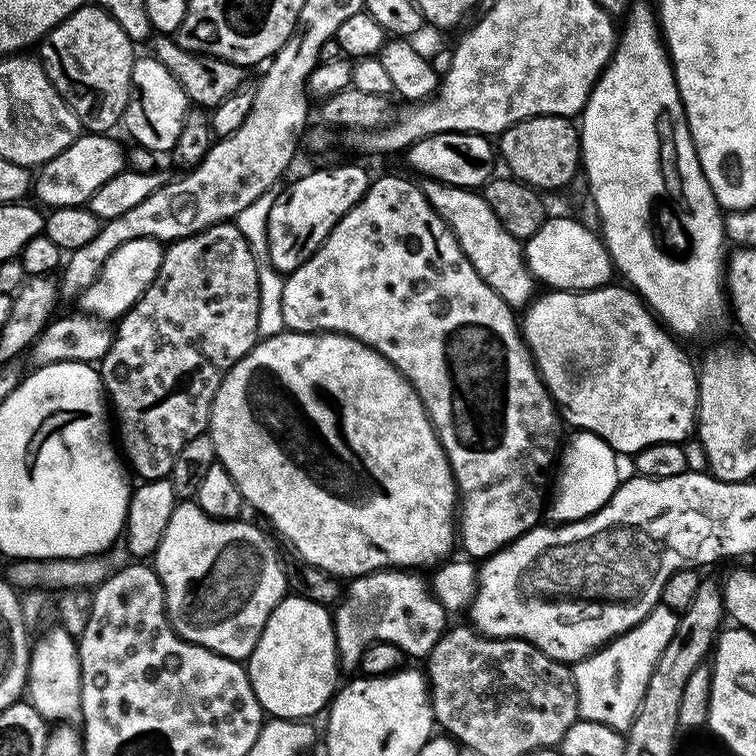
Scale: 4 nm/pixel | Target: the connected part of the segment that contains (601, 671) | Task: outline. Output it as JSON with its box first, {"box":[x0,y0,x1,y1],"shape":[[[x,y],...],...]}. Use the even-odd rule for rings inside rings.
{"box":[572,606,677,733],"shape":[[[658,606],[646,614],[641,624],[608,641],[599,652],[575,661],[572,677],[576,679],[579,719],[602,722],[618,733],[627,733],[646,694],[646,682],[650,682],[658,658],[666,650],[666,642],[674,638],[677,619],[677,613]]]}

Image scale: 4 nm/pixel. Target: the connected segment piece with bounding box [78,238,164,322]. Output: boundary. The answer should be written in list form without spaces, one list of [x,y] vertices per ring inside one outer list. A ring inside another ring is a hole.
[[[154,238],[132,239],[120,245],[108,256],[94,283],[78,297],[79,309],[102,322],[114,322],[120,319],[157,276],[164,257],[163,249],[163,245]]]

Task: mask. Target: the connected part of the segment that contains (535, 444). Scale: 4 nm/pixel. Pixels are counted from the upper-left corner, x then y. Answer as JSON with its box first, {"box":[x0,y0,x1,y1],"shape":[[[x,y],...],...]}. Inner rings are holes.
{"box":[282,176,562,562],"shape":[[[380,176],[377,180],[375,177],[369,183],[364,197],[332,227],[318,251],[306,262],[302,262],[298,270],[284,276],[282,322],[285,329],[290,332],[337,332],[343,336],[353,336],[355,340],[361,340],[366,346],[385,356],[412,383],[412,388],[428,411],[432,428],[440,439],[440,445],[444,448],[446,458],[452,467],[459,500],[458,544],[469,552],[465,552],[469,557],[483,562],[541,523],[546,512],[546,497],[550,492],[548,467],[551,464],[553,467],[557,463],[558,453],[562,448],[562,436],[560,440],[562,417],[556,405],[552,403],[552,397],[549,396],[544,381],[540,379],[540,371],[536,369],[536,363],[528,353],[528,345],[524,342],[517,313],[479,276],[474,266],[464,256],[462,246],[456,240],[455,234],[439,213],[432,208],[419,183],[411,184],[400,176]]]}

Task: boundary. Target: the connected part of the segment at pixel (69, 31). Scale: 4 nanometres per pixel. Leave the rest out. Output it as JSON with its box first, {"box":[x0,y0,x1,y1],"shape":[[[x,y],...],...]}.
{"box":[38,2,138,134],"shape":[[[86,2],[58,27],[50,29],[38,45],[38,59],[44,65],[46,74],[58,94],[79,118],[81,129],[92,134],[108,134],[113,131],[111,128],[115,124],[117,127],[123,121],[124,111],[132,93],[132,67],[138,59],[138,52],[132,40],[126,38],[122,26],[118,26],[118,22],[114,22],[114,18],[110,18],[110,14],[106,14],[106,10],[102,10],[99,3]]]}

